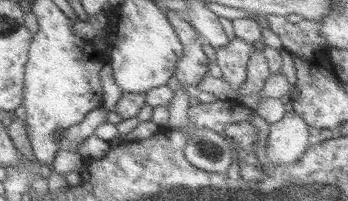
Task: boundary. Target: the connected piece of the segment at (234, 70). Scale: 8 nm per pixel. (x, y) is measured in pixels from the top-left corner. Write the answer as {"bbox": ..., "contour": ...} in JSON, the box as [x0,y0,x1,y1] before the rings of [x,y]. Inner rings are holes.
{"bbox":[216,39,257,88],"contour":[[[232,39],[227,45],[216,49],[216,63],[222,71],[222,78],[232,86],[240,88],[246,80],[247,63],[257,45],[251,45],[242,39]]]}

